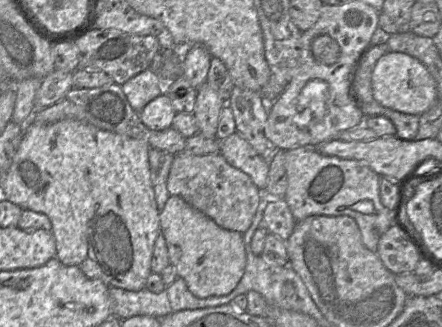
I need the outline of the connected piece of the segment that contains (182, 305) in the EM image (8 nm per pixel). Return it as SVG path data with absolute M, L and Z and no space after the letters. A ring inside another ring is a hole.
M178 277L171 285L166 287L172 311L202 309L230 304L235 296L225 295L209 298L198 298L188 289L185 280ZM226 300L230 300L225 303Z

